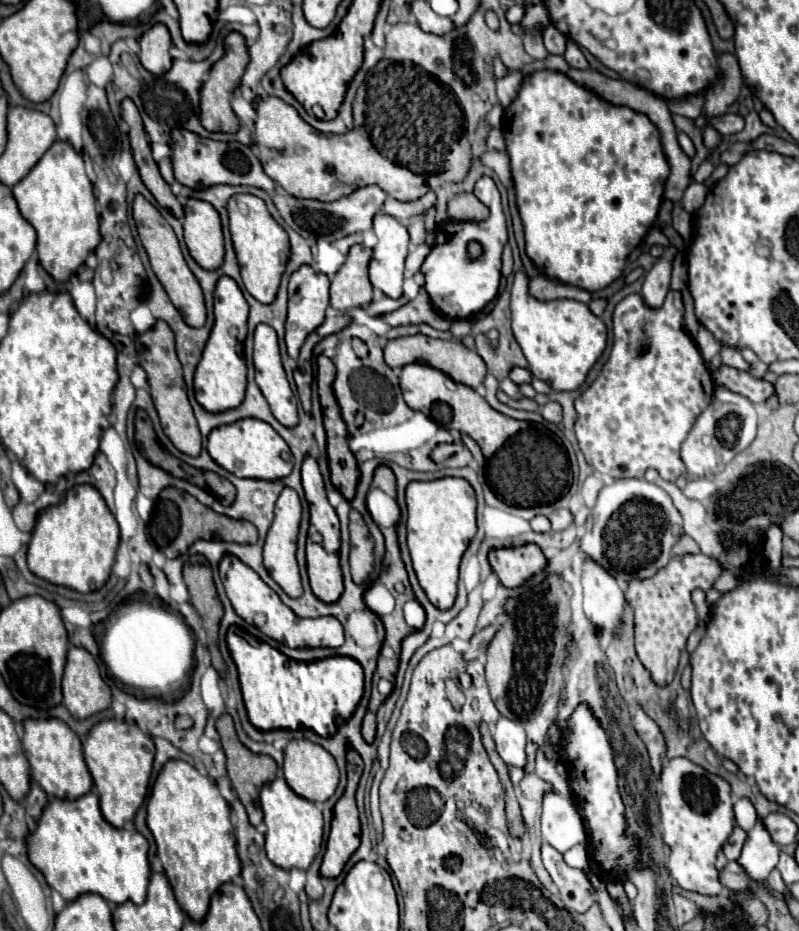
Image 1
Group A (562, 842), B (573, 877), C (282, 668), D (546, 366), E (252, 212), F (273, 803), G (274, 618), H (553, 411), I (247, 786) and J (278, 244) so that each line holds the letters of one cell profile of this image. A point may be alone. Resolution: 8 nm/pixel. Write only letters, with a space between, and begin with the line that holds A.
A
B
C
D
E J
F
G
H
I

